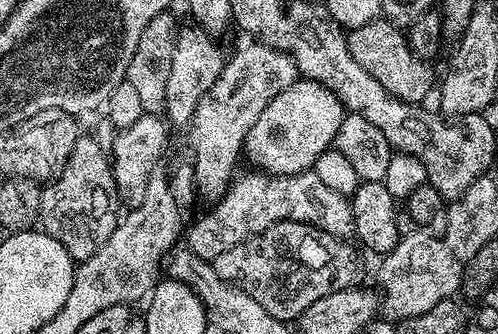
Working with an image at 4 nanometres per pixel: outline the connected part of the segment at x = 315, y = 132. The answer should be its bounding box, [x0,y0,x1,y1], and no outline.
[244,79,346,175]

